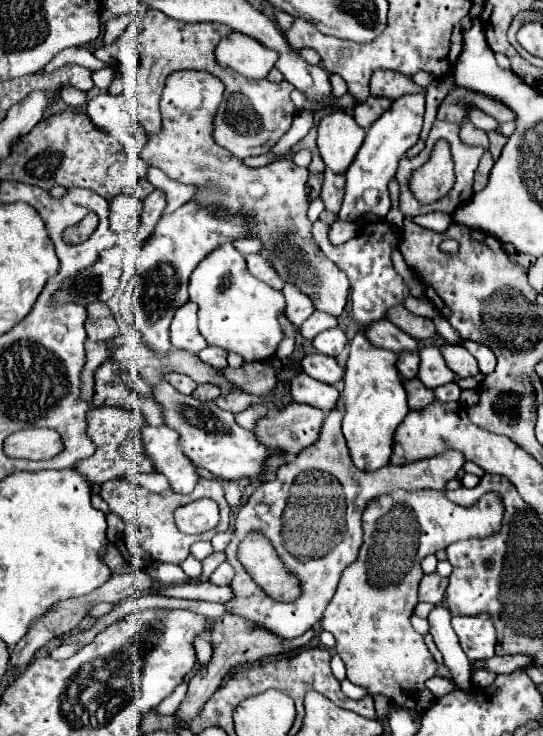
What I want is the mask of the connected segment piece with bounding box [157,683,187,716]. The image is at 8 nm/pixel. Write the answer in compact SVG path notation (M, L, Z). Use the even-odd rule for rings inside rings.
M181 683L157 709L159 709L160 715L171 715L177 711L179 703L181 703L181 697L185 697L185 691L187 691L187 683Z

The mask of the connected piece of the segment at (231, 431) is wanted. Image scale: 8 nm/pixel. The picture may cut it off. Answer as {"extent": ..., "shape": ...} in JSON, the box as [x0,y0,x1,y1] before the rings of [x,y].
{"extent":[153,379,269,481],"shape":[[[159,379],[153,385],[153,399],[161,407],[165,425],[179,433],[181,451],[197,467],[203,467],[223,479],[249,477],[251,481],[257,481],[263,477],[263,459],[269,457],[269,451],[265,445],[259,445],[251,431],[235,423],[233,413],[219,409],[213,401],[199,401],[193,395],[177,393],[165,379]]]}

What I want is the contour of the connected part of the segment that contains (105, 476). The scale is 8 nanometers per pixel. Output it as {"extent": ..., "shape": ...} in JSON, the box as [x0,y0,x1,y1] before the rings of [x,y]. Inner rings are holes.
{"extent":[73,407,153,484],"shape":[[[93,407],[93,411],[87,415],[87,435],[97,445],[97,451],[73,465],[73,469],[83,475],[85,479],[95,484],[103,484],[118,476],[137,475],[137,473],[149,473],[153,471],[151,461],[143,453],[143,443],[139,441],[139,429],[145,425],[143,415],[139,411],[129,413],[115,407]]]}

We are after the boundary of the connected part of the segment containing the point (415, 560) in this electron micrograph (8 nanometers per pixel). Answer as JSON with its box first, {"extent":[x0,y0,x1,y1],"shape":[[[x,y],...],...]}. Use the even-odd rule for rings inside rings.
{"extent":[321,491,503,703],"shape":[[[393,491],[381,497],[375,497],[367,503],[363,511],[363,545],[359,549],[359,557],[353,565],[349,565],[339,581],[339,587],[329,601],[323,617],[321,629],[335,635],[337,645],[335,651],[341,655],[347,667],[347,679],[353,685],[363,687],[369,695],[385,695],[395,703],[397,691],[403,695],[417,699],[415,693],[427,691],[425,681],[435,675],[437,663],[423,643],[423,635],[411,627],[409,617],[417,605],[417,585],[423,577],[421,561],[423,557],[449,547],[455,541],[471,539],[471,537],[487,537],[499,529],[503,519],[503,505],[493,495],[481,497],[473,507],[459,507],[451,503],[443,491]]]}

